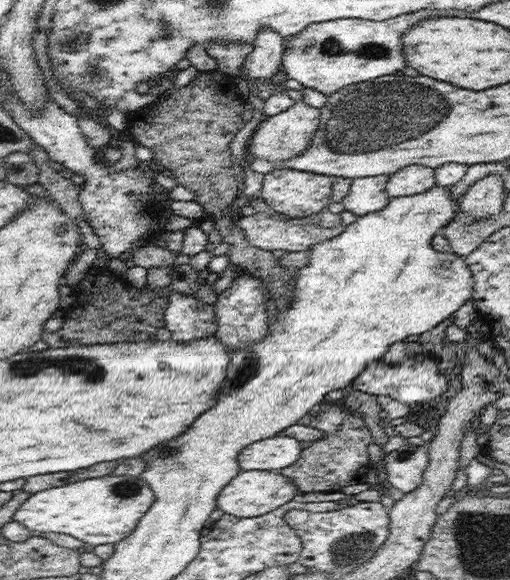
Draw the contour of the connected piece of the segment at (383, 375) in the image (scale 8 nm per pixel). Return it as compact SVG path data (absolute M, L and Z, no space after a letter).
M424 354L419 361L408 359L400 365L387 365L380 360L374 360L356 377L351 385L354 390L364 391L372 395L386 395L402 405L423 404L427 400L435 400L448 389L447 375L442 374L440 362L436 357Z

